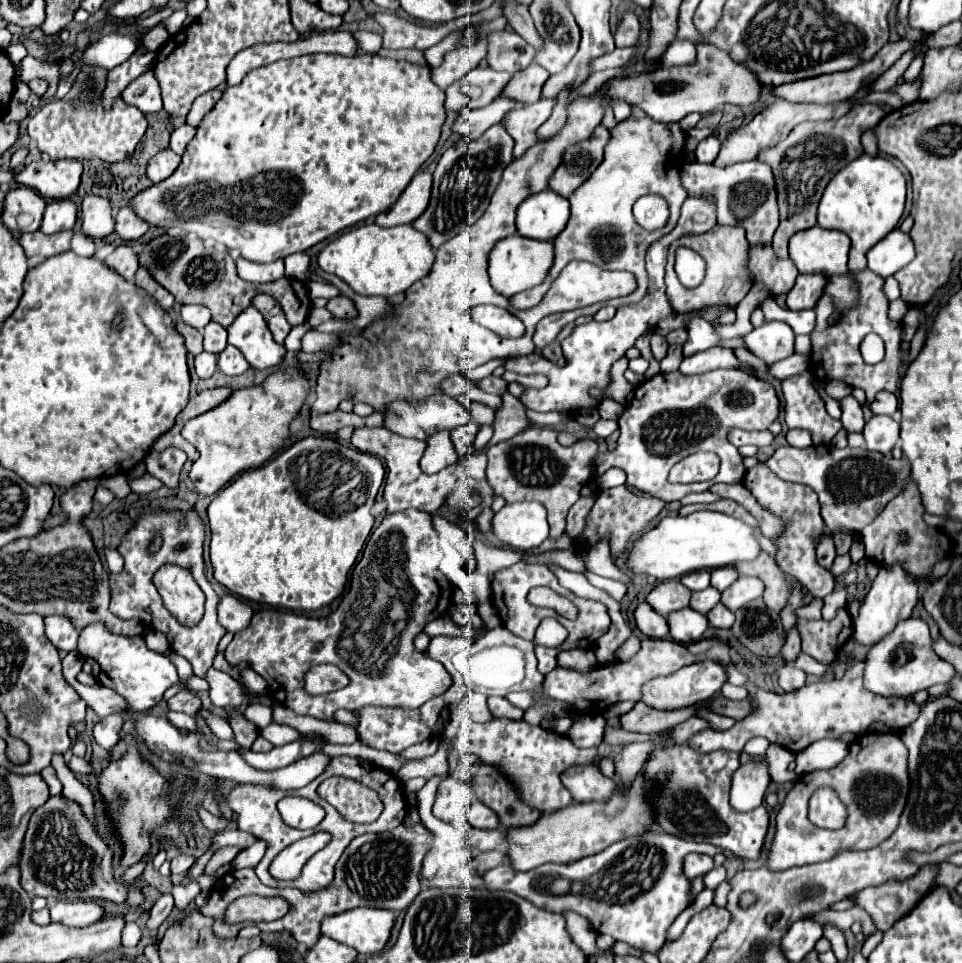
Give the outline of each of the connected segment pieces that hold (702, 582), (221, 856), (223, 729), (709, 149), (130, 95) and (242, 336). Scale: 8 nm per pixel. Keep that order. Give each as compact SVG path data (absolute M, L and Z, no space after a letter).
M692 572L692 574L688 574L688 576L682 576L680 582L682 582L686 588L690 588L692 592L704 590L704 588L710 586L710 572Z
M224 846L224 848L216 850L216 852L212 854L210 862L206 864L204 874L206 874L206 876L214 876L214 874L216 874L216 870L218 870L220 866L230 864L230 862L234 860L234 856L236 856L236 854L238 854L238 848L236 848L236 846Z
M200 710L200 714L206 718L212 734L214 734L216 738L220 738L220 740L234 740L232 728L230 728L230 724L228 724L226 720L222 720L222 718L218 718L218 716L212 716L208 710Z
M708 136L706 140L702 140L696 146L696 160L712 164L716 160L716 156L718 156L718 150L720 150L720 140L716 136Z
M152 70L144 72L136 80L132 80L120 96L126 104L132 104L140 108L144 114L156 114L162 110L162 96L160 96L160 86L152 74Z
M250 306L228 326L228 344L236 346L254 370L266 370L280 364L284 346L272 340L262 314Z

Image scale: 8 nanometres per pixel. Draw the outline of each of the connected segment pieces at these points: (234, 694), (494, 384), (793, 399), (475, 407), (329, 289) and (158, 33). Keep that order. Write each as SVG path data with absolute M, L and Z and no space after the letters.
M211 667L206 673L205 680L209 684L209 696L214 706L223 709L237 709L241 705L250 705L260 702L263 695L252 693L248 697L243 691L241 685L232 680L228 674L218 671Z
M488 376L488 378L480 380L480 382L476 382L476 386L480 386L486 392L492 392L492 394L502 394L506 390L506 380L496 378L496 376Z
M804 370L782 380L784 394L784 418L788 428L806 428L812 432L814 446L830 444L836 432L842 428L840 420L828 416L824 400L812 386L812 372Z
M460 396L458 402L462 402L462 404L470 410L472 420L474 420L478 426L494 426L494 410L492 410L492 408L484 406L484 404L478 404L478 402L472 402L472 400L464 398L464 396Z
M308 282L308 288L310 288L312 298L332 298L340 294L338 288L328 282Z
M160 22L160 24L156 24L154 28L150 28L148 32L146 32L146 36L142 38L142 44L148 48L148 50L158 50L158 48L162 48L164 44L166 44L166 40L168 40L168 30L166 30L166 26L164 26L164 22Z

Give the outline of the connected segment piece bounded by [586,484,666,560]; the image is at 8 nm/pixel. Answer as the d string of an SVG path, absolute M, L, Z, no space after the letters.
M625 484L602 490L596 504L594 504L594 508L590 510L590 514L586 518L586 532L592 532L590 536L594 536L594 540L596 540L596 542L592 540L590 546L598 544L602 538L608 536L610 538L610 554L616 560L620 554L624 554L628 550L628 544L630 544L632 536L636 532L644 530L664 510L664 506L666 504L662 500L658 500L658 498L632 494Z

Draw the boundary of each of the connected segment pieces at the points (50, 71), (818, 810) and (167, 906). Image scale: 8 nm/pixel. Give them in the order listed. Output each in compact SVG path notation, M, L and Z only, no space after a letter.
M26 56L22 62L20 62L20 72L18 72L18 80L28 84L30 80L34 78L46 78L50 82L50 88L46 92L48 98L52 98L56 94L56 86L58 86L58 72L56 72L56 66L58 62L52 60L52 62L40 62L32 56Z
M818 788L810 798L808 818L820 828L840 830L848 818L848 812L834 788Z
M162 894L162 896L156 900L156 904L152 906L150 918L148 918L148 930L150 930L150 932L158 930L158 926L168 918L172 906L174 906L174 898L172 898L172 894Z

